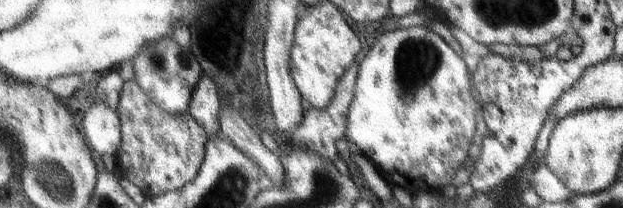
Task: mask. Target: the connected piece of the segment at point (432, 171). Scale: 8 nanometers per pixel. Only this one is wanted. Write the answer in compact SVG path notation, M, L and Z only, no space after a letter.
M399 27L383 33L359 65L344 138L381 173L393 175L395 171L409 181L423 181L441 190L451 184L455 171L468 159L478 110L464 59L429 28Z

